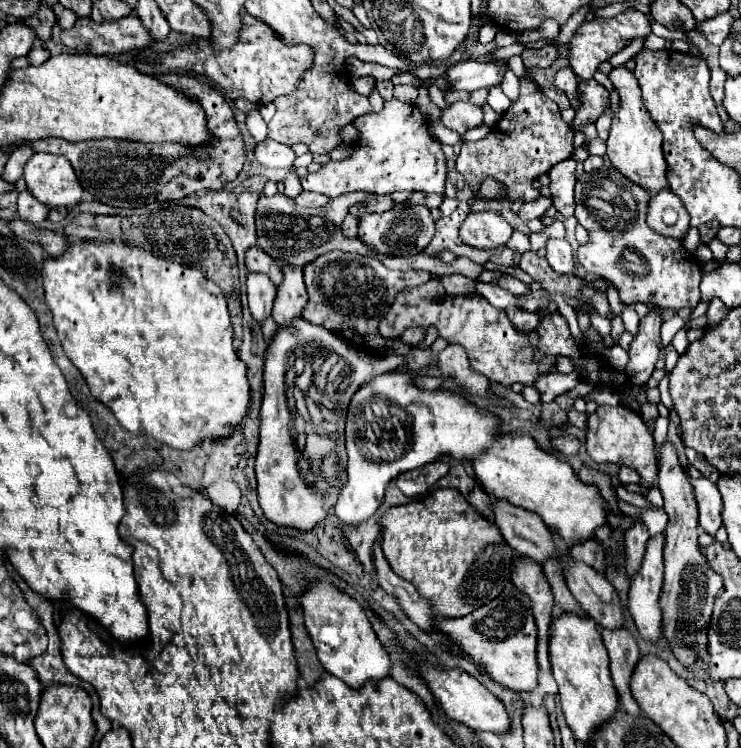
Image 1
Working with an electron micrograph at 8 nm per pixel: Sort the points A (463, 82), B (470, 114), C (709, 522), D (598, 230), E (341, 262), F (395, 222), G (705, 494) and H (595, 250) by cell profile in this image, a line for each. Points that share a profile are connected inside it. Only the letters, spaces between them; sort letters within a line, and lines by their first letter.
A
B
C G
D H
E
F

